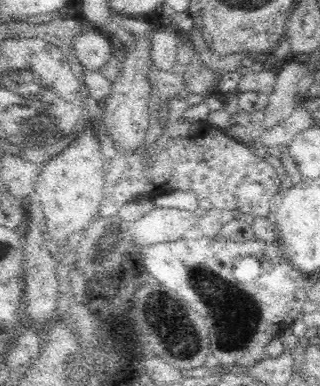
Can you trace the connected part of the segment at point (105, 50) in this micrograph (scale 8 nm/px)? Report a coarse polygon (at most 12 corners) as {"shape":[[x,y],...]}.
{"shape":[[90,26],[76,42],[78,61],[101,72],[114,54],[109,40]]}

